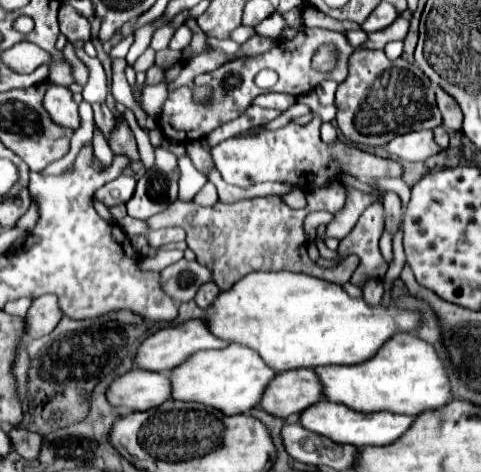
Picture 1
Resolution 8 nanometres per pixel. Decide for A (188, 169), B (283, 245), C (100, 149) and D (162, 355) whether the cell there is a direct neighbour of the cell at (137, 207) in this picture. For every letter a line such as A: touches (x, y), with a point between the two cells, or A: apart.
A: touches (178, 179)
B: touches (164, 210)
C: apart
D: apart

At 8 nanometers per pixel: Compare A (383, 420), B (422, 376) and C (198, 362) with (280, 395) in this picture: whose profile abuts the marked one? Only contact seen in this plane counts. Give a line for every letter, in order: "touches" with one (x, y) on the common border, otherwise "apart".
A: touches (311, 406)
B: touches (320, 381)
C: touches (266, 388)

